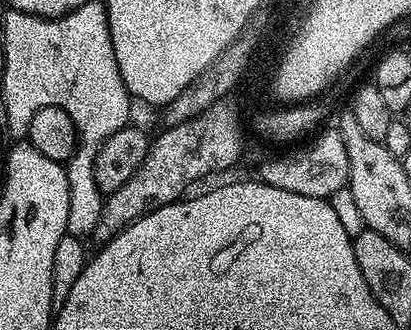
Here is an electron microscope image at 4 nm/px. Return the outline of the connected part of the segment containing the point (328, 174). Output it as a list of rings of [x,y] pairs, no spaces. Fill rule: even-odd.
[[[338,127],[325,129],[312,144],[304,148],[297,147],[288,147],[280,151],[283,152],[280,156],[271,156],[261,161],[258,179],[269,186],[277,186],[277,190],[289,190],[293,194],[305,194],[318,200],[327,200],[337,190],[348,187],[351,179],[349,150],[345,150],[345,142],[341,142]]]

